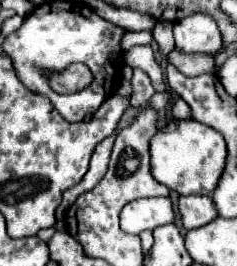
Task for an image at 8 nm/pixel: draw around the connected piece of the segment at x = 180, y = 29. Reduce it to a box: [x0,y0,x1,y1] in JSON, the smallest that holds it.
[173,17,221,53]

